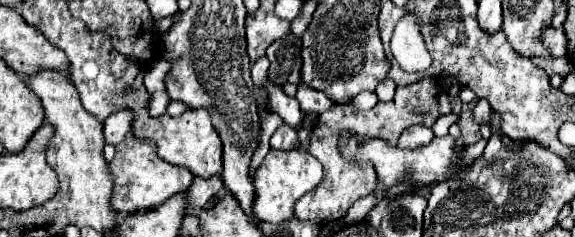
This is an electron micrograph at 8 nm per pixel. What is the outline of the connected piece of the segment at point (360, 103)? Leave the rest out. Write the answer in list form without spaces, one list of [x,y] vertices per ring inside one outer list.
[[[364,91],[364,93],[360,93],[356,99],[352,99],[352,103],[350,103],[350,107],[354,109],[354,111],[368,111],[368,109],[372,109],[374,105],[378,103],[378,97],[376,97],[376,93],[372,91]]]

